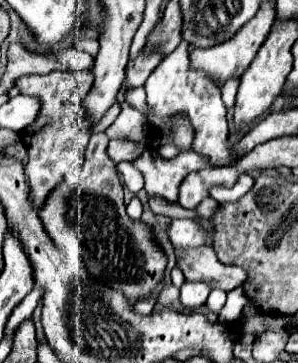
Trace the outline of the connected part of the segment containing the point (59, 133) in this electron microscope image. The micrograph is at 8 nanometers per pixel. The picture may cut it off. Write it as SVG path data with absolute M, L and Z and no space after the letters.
M46 73L46 75L24 75L16 79L16 87L22 95L36 97L40 101L40 111L34 123L24 129L24 145L28 149L26 177L34 197L36 207L42 207L42 201L50 189L62 179L64 173L78 173L84 162L84 149L90 139L90 125L84 119L82 101L92 87L94 77L90 73Z

